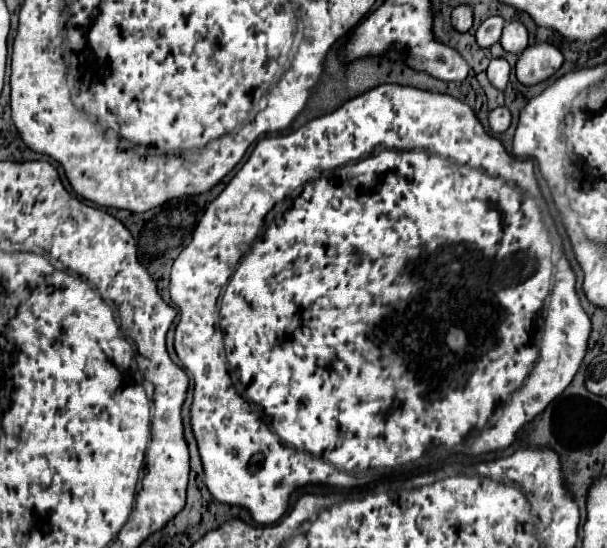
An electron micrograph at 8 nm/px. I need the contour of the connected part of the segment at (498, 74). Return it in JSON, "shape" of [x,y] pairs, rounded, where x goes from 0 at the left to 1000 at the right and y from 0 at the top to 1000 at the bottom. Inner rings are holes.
{"shape":[[[815,106],[815,109],[809,109],[809,117],[806,117],[806,124],[802,124],[802,142],[806,142],[806,150],[822,164],[822,168],[829,168],[832,164],[832,157],[835,157],[835,150],[839,150],[839,117],[835,117],[835,109],[832,106]]]}

